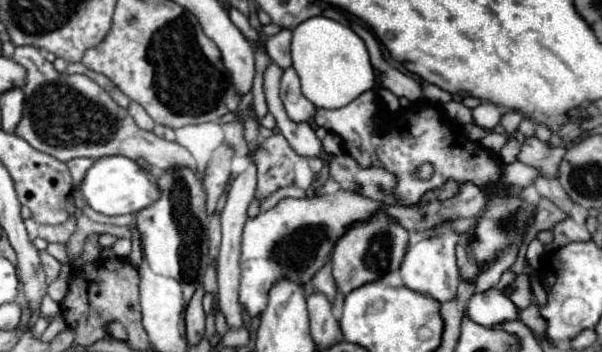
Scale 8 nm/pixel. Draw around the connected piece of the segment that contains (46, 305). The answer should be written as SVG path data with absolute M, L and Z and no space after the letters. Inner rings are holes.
M46 295L46 297L42 299L40 309L42 309L42 315L44 315L44 317L50 317L50 319L52 319L52 317L60 311L60 305L58 305L56 301L52 301L52 299L50 299L50 295Z

